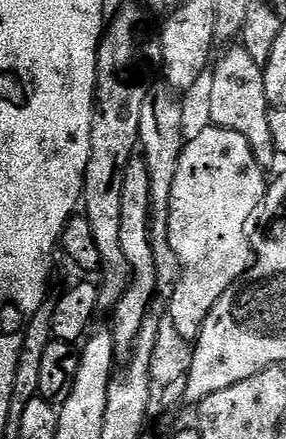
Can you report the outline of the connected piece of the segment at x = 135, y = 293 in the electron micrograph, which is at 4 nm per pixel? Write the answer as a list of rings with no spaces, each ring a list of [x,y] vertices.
[[[142,158],[129,160],[118,181],[120,186],[120,202],[122,206],[120,222],[120,241],[122,254],[126,254],[126,262],[132,271],[132,283],[129,284],[126,294],[118,302],[118,306],[111,313],[110,327],[112,338],[116,343],[117,357],[124,358],[133,351],[137,334],[144,324],[144,317],[149,313],[152,299],[157,299],[156,291],[156,261],[157,253],[152,253],[148,245],[148,212],[150,213],[152,191],[150,190],[148,167]]]

